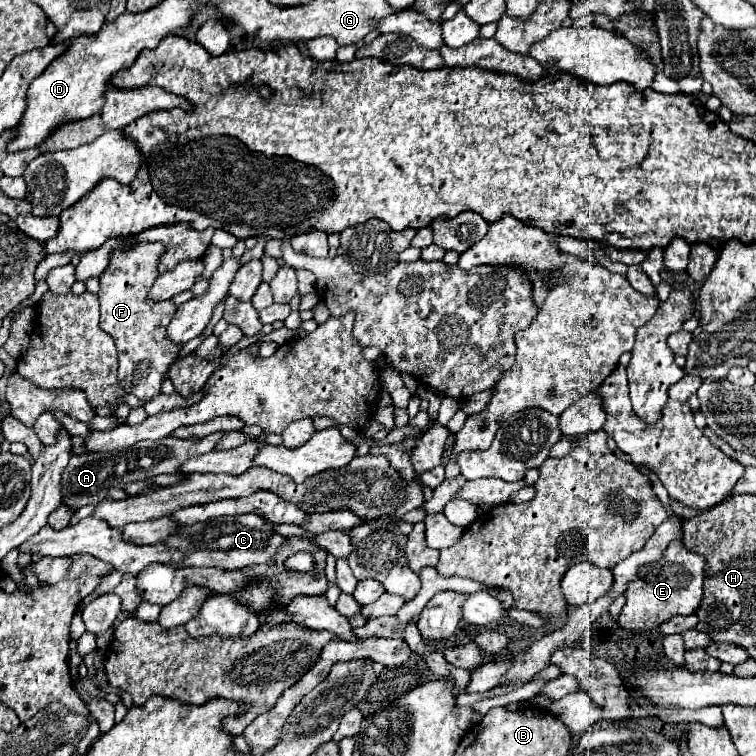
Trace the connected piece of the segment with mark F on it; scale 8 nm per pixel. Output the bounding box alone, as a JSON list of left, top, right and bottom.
[100,243,182,401]

